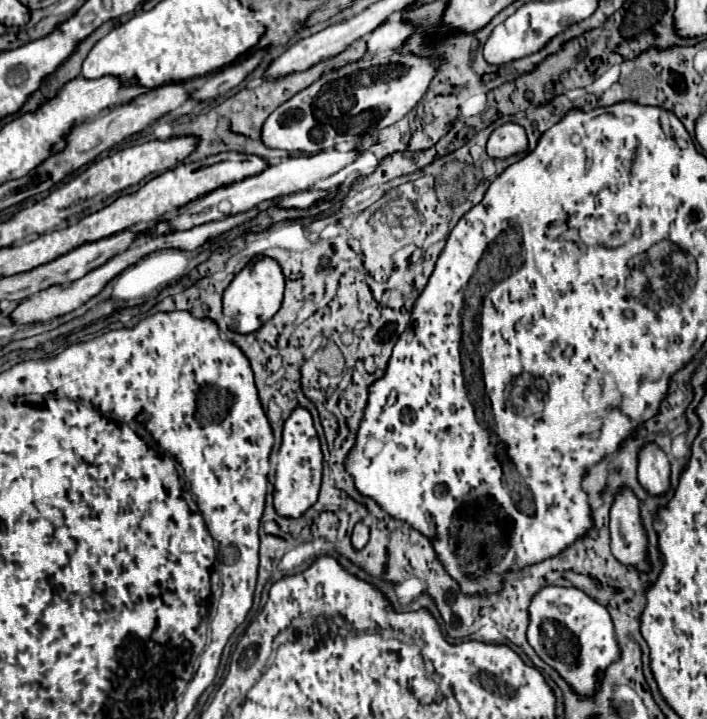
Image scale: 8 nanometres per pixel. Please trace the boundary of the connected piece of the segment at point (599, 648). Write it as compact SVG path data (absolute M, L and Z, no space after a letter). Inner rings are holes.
M547 586L543 590L539 590L529 606L529 630L527 630L527 638L529 644L533 646L533 650L537 652L537 656L549 664L553 670L557 670L557 674L569 684L569 688L579 694L579 696L595 696L597 692L597 684L601 682L605 670L619 660L621 650L615 638L615 628L611 622L611 616L607 612L605 606L601 606L599 602L595 602L593 598L589 598L583 590L577 588L561 588L561 586Z

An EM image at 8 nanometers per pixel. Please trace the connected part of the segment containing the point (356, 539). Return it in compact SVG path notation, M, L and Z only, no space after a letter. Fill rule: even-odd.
M359 522L355 528L353 528L353 536L351 536L351 544L355 550L361 550L369 540L369 528L363 526L363 522Z

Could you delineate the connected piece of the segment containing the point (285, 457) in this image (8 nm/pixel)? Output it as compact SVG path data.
M297 408L285 420L283 442L281 442L281 448L277 454L273 506L279 516L299 518L305 514L307 508L311 508L317 502L319 484L321 484L321 464L323 464L323 454L321 454L317 432L313 428L311 414L305 408Z

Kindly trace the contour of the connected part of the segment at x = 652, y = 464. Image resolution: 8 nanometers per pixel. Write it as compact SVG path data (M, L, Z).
M647 444L639 454L639 484L649 496L663 496L669 490L669 460L657 444Z

